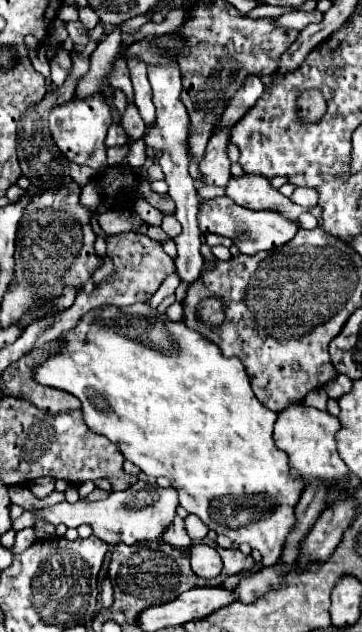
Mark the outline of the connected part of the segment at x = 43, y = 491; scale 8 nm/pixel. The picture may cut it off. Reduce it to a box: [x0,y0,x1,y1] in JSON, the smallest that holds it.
[29,477,55,497]

